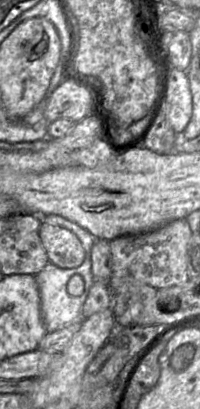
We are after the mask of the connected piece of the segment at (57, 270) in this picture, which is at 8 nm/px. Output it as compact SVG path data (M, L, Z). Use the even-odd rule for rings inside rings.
M86 253L83 263L73 269L63 269L49 262L42 271L35 275L41 301L41 315L47 333L52 333L74 321L85 320L82 318L82 309L89 293L89 289L95 282L92 272L91 254ZM74 275L80 275L85 281L85 290L80 296L72 296L68 293L68 282Z

